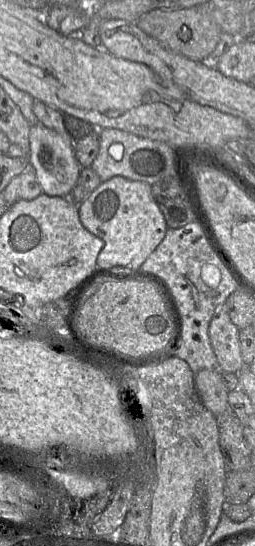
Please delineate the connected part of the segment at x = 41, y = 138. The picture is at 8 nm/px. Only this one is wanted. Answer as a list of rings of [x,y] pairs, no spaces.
[[[37,123],[30,126],[29,148],[28,167],[34,170],[43,190],[42,194],[69,198],[82,169],[75,157],[74,140],[69,133],[61,135],[41,123]]]

